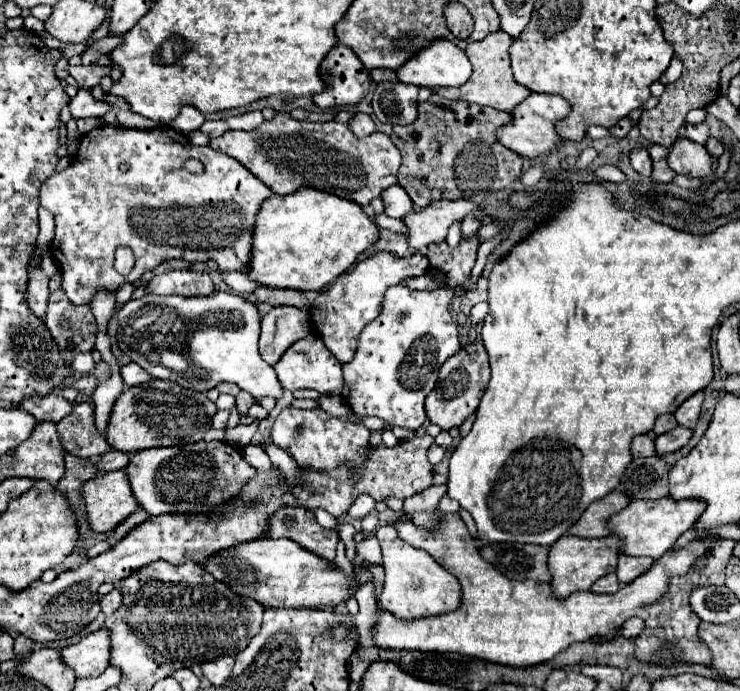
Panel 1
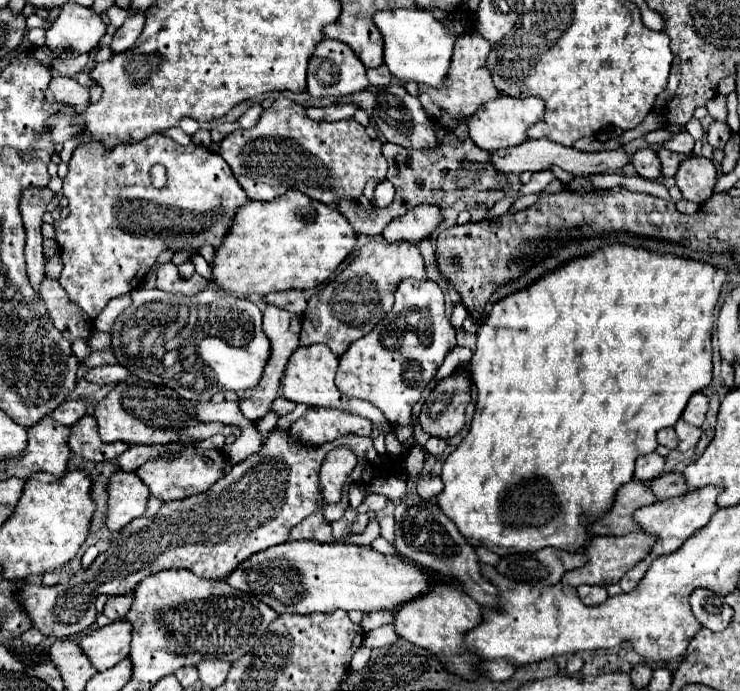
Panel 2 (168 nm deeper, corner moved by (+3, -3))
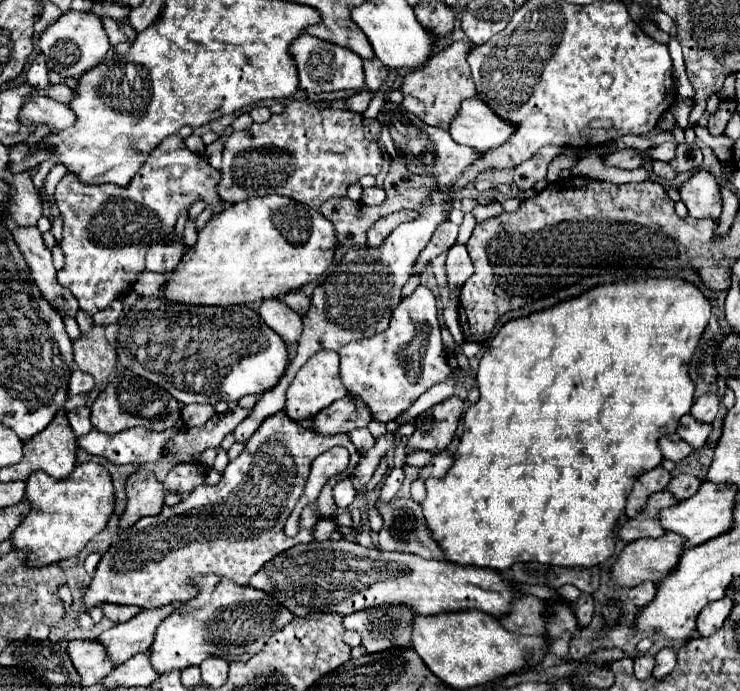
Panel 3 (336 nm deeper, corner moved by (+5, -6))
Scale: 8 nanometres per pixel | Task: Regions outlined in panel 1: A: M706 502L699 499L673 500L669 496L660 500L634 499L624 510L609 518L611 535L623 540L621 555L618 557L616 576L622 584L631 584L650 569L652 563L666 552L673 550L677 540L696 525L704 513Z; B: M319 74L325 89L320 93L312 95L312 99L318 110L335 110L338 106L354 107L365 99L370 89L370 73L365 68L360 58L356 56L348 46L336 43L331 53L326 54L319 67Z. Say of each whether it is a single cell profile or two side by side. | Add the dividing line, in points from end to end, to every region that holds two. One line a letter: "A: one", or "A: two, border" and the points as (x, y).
A: two, border (621, 554), (649, 556), (654, 561)
B: one

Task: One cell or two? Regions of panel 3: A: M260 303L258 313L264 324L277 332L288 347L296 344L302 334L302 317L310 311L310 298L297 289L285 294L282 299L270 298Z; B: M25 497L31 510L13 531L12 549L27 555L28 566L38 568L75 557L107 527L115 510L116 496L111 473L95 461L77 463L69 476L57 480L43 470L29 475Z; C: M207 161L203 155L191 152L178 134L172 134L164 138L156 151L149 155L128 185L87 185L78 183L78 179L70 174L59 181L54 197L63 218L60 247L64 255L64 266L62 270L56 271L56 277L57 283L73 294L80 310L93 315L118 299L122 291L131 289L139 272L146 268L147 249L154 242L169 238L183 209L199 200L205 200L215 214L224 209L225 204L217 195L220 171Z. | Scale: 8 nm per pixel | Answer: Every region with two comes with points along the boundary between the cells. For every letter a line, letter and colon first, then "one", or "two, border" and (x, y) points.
A: two, border (282, 298), (292, 309), (302, 316)
B: one
C: one

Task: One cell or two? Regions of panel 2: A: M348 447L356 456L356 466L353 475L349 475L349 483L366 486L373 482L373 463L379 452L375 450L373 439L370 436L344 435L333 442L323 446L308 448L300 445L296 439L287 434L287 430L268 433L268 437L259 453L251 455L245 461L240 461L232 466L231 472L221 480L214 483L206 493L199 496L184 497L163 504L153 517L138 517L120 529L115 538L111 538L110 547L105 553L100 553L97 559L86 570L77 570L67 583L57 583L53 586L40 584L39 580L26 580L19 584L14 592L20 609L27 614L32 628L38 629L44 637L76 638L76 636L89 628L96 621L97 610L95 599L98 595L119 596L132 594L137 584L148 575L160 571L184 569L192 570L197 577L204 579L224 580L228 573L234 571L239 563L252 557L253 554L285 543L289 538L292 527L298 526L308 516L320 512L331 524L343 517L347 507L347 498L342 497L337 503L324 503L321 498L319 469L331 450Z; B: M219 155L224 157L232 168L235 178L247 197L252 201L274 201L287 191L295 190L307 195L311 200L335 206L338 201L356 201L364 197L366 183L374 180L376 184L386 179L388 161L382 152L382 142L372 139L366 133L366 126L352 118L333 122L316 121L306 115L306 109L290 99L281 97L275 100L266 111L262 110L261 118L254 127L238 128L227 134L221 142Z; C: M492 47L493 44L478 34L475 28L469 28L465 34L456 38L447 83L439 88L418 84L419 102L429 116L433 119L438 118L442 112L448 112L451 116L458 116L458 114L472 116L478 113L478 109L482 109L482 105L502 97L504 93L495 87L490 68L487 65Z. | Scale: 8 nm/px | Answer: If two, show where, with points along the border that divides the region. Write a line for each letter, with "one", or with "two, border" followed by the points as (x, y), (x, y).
A: one
B: one
C: one

